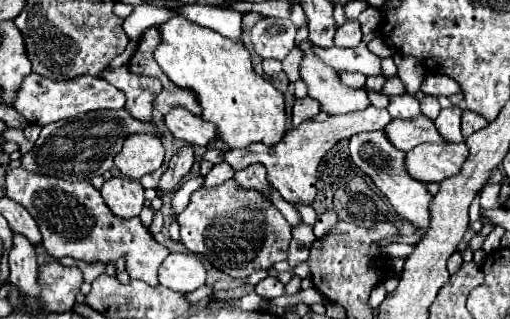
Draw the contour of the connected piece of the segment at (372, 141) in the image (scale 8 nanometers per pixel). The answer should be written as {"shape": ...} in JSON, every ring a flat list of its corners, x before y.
{"shape":[[369,132,369,134,353,134,349,138,349,150,351,150,351,160,357,164,357,168,367,174,373,184,387,196,395,212,415,224,417,228,427,230,429,228,429,204,431,204,431,194,427,192,425,184,419,180,413,180,405,172,405,152,393,148,389,140,385,140,383,132]]}

